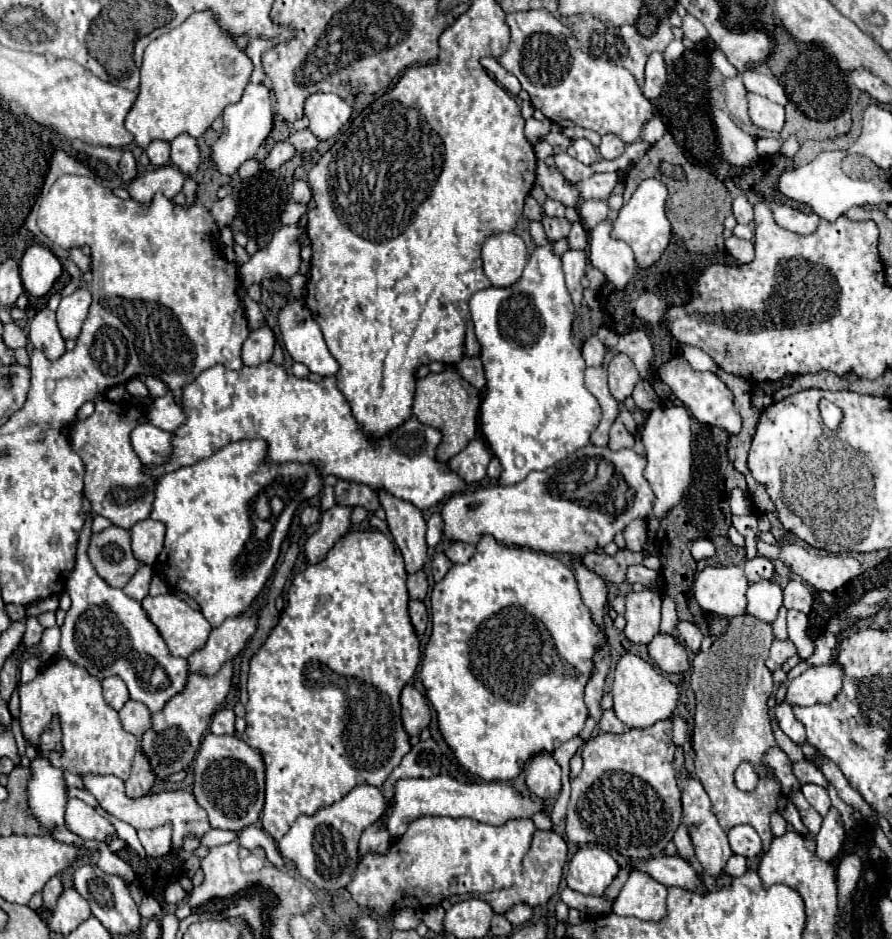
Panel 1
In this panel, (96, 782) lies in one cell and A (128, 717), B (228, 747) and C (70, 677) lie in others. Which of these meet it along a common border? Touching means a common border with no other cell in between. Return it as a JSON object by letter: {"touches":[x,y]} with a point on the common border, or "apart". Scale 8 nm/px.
{"A":"apart","B":{"touches":[201,807]},"C":{"touches":[105,774]}}

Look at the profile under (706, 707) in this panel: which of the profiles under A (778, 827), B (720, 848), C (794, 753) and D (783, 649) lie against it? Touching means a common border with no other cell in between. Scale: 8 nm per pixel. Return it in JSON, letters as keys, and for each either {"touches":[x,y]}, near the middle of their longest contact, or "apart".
{"A":{"touches":[769,824]},"B":{"touches":[711,804]},"C":{"touches":[769,720]},"D":{"touches":[768,657]}}

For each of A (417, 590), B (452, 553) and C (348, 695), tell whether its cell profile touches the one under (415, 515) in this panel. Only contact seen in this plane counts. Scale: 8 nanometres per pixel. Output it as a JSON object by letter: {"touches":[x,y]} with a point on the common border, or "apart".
{"A":{"touches":[416,571]},"B":"apart","C":{"touches":[401,555]}}

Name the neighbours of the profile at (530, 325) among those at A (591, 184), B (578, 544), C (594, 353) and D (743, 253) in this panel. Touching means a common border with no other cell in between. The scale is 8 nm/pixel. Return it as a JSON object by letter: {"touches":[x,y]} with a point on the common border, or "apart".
{"A":"apart","B":{"touches":[544,469]},"C":{"touches":[582,355]},"D":"apart"}

